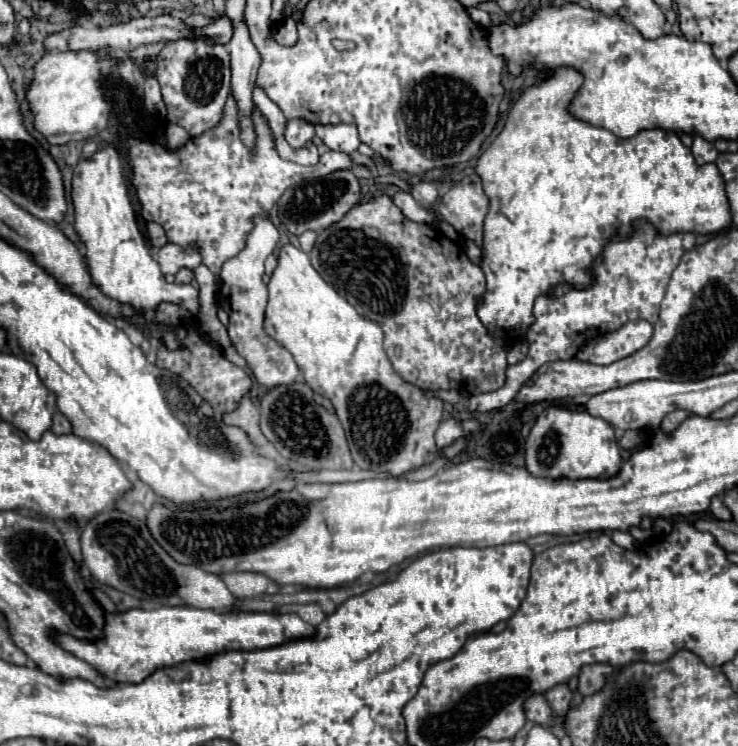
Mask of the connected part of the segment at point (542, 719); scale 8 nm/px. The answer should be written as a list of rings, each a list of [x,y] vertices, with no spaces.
[[[533,694],[533,696],[529,696],[529,698],[523,702],[523,708],[525,708],[527,720],[531,720],[531,722],[549,726],[551,720],[553,720],[551,708],[549,708],[549,704],[547,704],[547,700],[545,700],[543,694]]]

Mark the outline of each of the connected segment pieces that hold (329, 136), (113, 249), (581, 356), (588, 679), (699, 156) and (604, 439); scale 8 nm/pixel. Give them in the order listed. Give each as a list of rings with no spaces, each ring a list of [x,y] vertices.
[[[317,124],[315,126],[315,134],[331,148],[331,150],[337,150],[337,152],[345,152],[345,154],[351,154],[357,150],[357,146],[361,144],[359,136],[357,136],[357,128],[351,126],[351,124]]]
[[[115,148],[99,150],[91,160],[79,160],[71,182],[75,232],[85,244],[85,262],[93,284],[109,298],[133,306],[141,314],[153,312],[161,302],[173,302],[191,314],[199,312],[199,290],[191,284],[167,284],[159,264],[151,258],[150,246],[139,232],[127,194],[121,158]]]
[[[631,320],[619,330],[603,334],[587,342],[577,354],[575,360],[591,364],[611,364],[633,352],[641,350],[653,336],[653,326],[647,320]]]
[[[589,664],[581,668],[579,674],[579,694],[581,696],[591,696],[599,692],[605,686],[607,676],[611,676],[613,668],[609,664]]]
[[[695,136],[693,138],[693,146],[691,146],[691,152],[697,160],[697,164],[707,164],[707,162],[715,162],[715,158],[719,156],[719,152],[715,150],[713,142],[701,138],[701,136]]]
[[[561,406],[545,408],[525,442],[525,468],[537,478],[613,478],[621,468],[621,454],[611,424],[589,416],[585,410],[567,410]]]

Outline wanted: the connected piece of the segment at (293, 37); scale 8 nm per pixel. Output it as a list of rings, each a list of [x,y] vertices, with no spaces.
[[[291,16],[281,20],[281,24],[277,24],[277,28],[273,28],[273,38],[281,46],[295,46],[297,44],[297,24],[295,24],[295,20]]]

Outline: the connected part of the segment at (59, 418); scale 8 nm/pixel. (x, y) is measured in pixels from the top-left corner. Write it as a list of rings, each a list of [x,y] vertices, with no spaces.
[[[55,412],[55,414],[53,414],[51,430],[53,430],[55,434],[69,434],[69,432],[71,432],[71,424],[69,424],[69,420],[67,420],[61,412]]]

